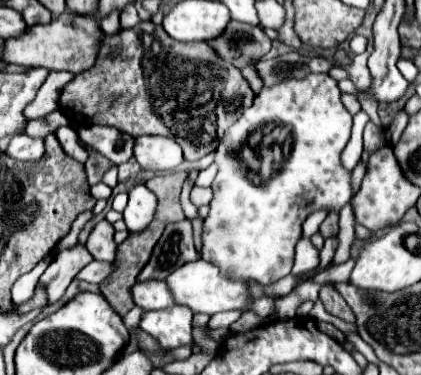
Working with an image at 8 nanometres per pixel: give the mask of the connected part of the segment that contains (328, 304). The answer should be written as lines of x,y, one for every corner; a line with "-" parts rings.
334,283
322,285
322,289
320,289
320,299
322,299
322,303
324,303
324,307
326,307
328,313
340,317
342,321
354,323
356,317
354,317
352,309
348,307
348,303
342,299
342,295
334,289

